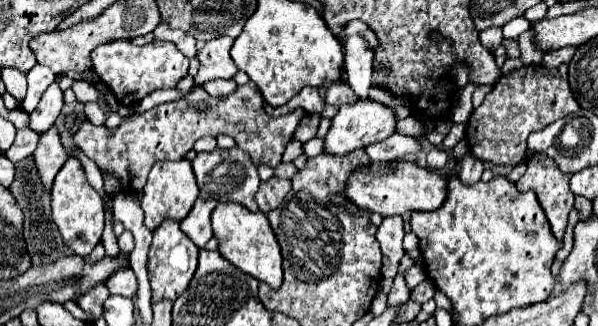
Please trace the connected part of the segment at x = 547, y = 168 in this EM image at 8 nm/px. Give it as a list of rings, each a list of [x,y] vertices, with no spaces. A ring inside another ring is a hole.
[[[533,154],[527,160],[527,172],[515,184],[519,192],[533,190],[537,194],[557,240],[563,240],[567,216],[573,210],[575,200],[569,190],[569,176],[571,174],[561,174],[557,164],[547,154]]]

